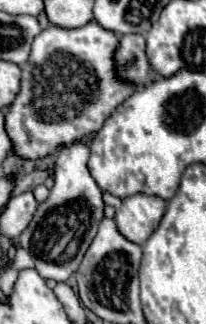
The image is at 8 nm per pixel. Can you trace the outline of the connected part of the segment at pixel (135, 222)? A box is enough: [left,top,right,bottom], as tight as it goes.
[116,195,166,245]

